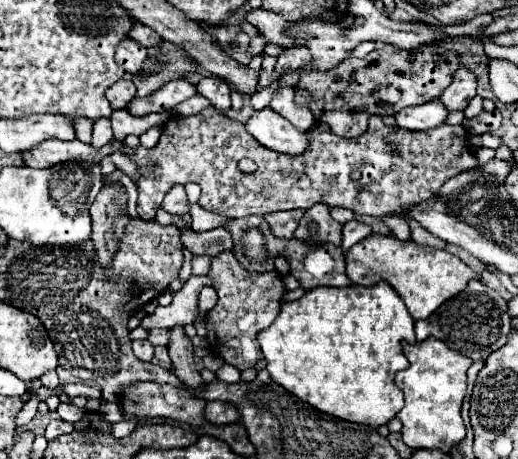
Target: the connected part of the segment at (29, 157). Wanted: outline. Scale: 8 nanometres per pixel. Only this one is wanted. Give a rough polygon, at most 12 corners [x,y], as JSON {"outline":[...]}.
{"outline":[[46,139],[22,151],[26,167],[44,169],[66,159],[100,159],[78,139]]}

